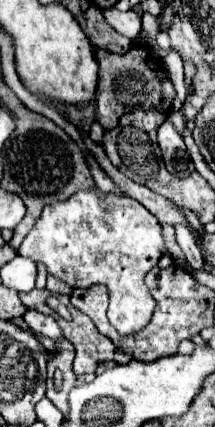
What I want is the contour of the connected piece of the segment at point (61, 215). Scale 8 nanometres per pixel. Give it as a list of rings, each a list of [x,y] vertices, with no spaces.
[[[94,186],[90,190],[76,192],[68,200],[48,204],[42,210],[40,218],[36,220],[30,234],[20,244],[18,254],[28,256],[34,262],[42,262],[50,276],[60,278],[72,288],[106,284],[110,290],[110,296],[114,298],[114,310],[108,310],[108,318],[120,334],[130,334],[144,328],[152,316],[154,298],[150,296],[144,284],[144,274],[158,264],[164,250],[166,250],[166,242],[162,236],[162,226],[140,202],[128,196],[116,196],[116,194],[104,192],[98,186]]]

